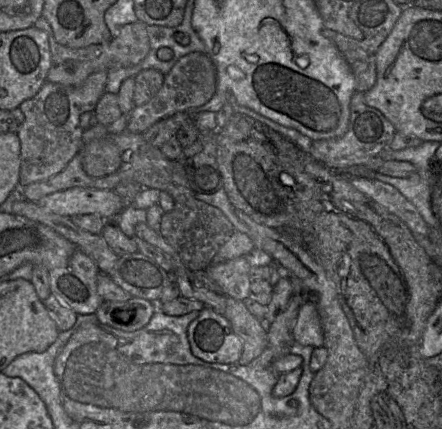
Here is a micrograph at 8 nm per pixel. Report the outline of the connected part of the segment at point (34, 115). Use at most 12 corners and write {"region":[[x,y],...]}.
{"region":[[108,70],[46,81],[20,104],[19,188],[78,154]]}

